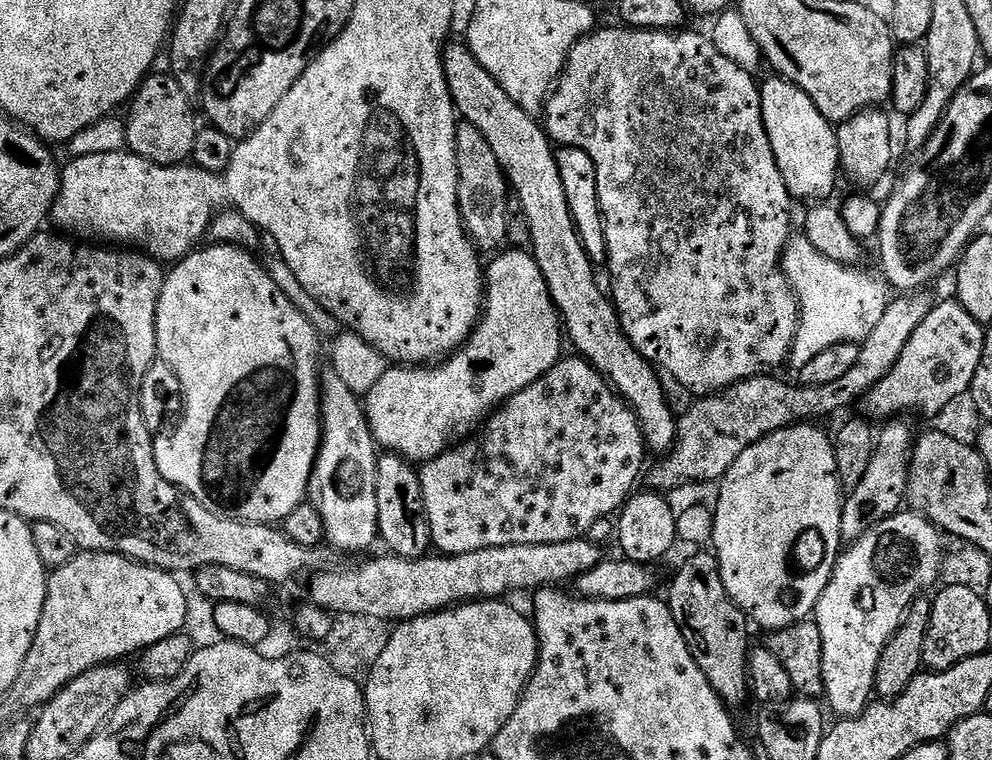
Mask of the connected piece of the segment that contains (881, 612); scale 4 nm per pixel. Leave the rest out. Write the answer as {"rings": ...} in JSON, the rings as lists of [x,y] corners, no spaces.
{"rings":[[[900,510],[895,515],[878,521],[851,547],[841,551],[830,582],[826,590],[822,590],[822,598],[816,604],[814,621],[821,632],[823,695],[828,698],[829,706],[840,718],[859,716],[868,707],[874,696],[875,670],[883,648],[908,615],[908,607],[917,603],[919,596],[916,595],[941,579],[944,554],[944,546],[940,544],[942,533],[919,512],[907,511]]]}

